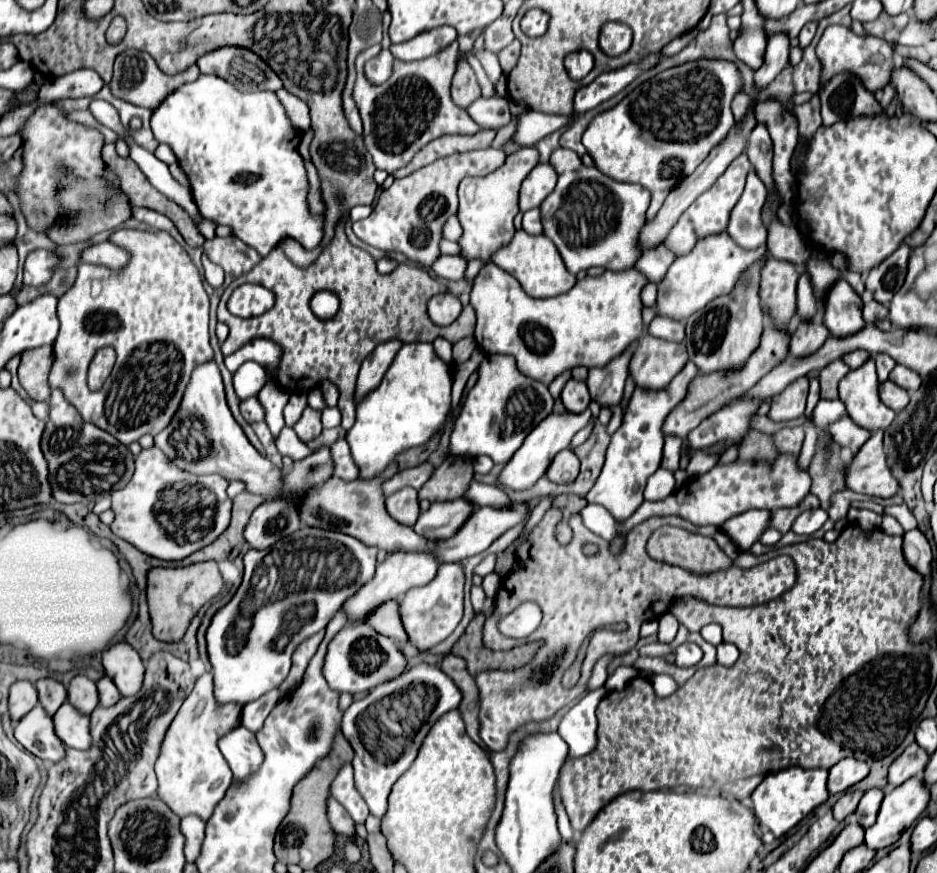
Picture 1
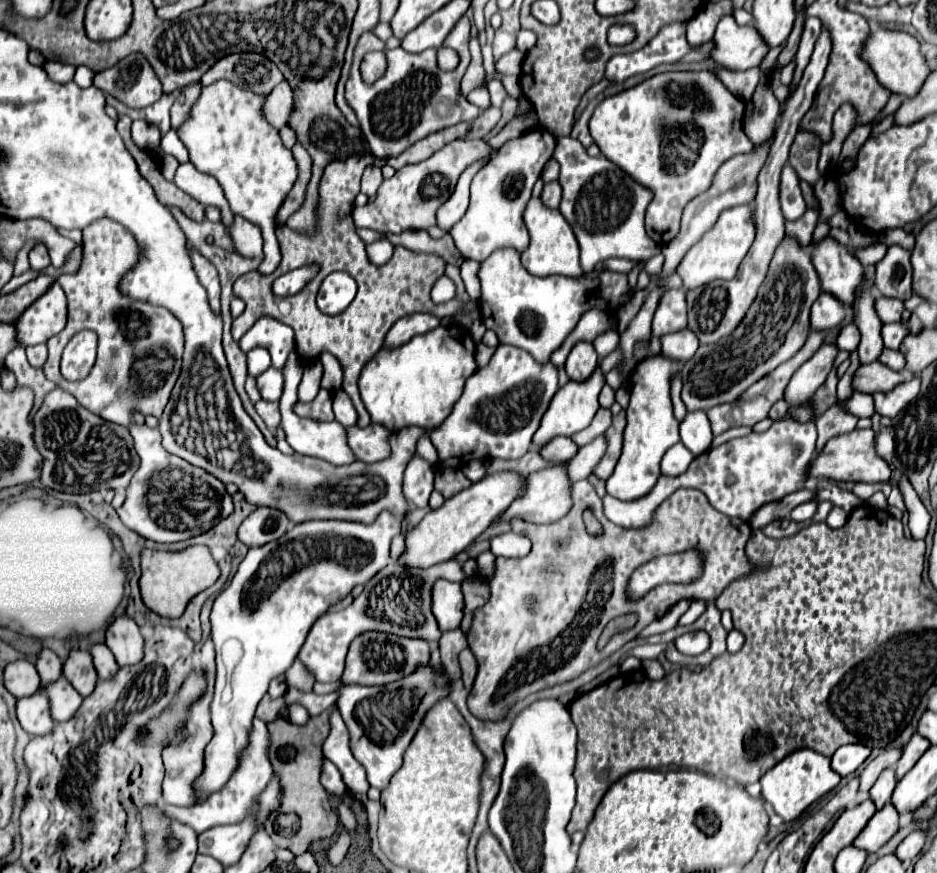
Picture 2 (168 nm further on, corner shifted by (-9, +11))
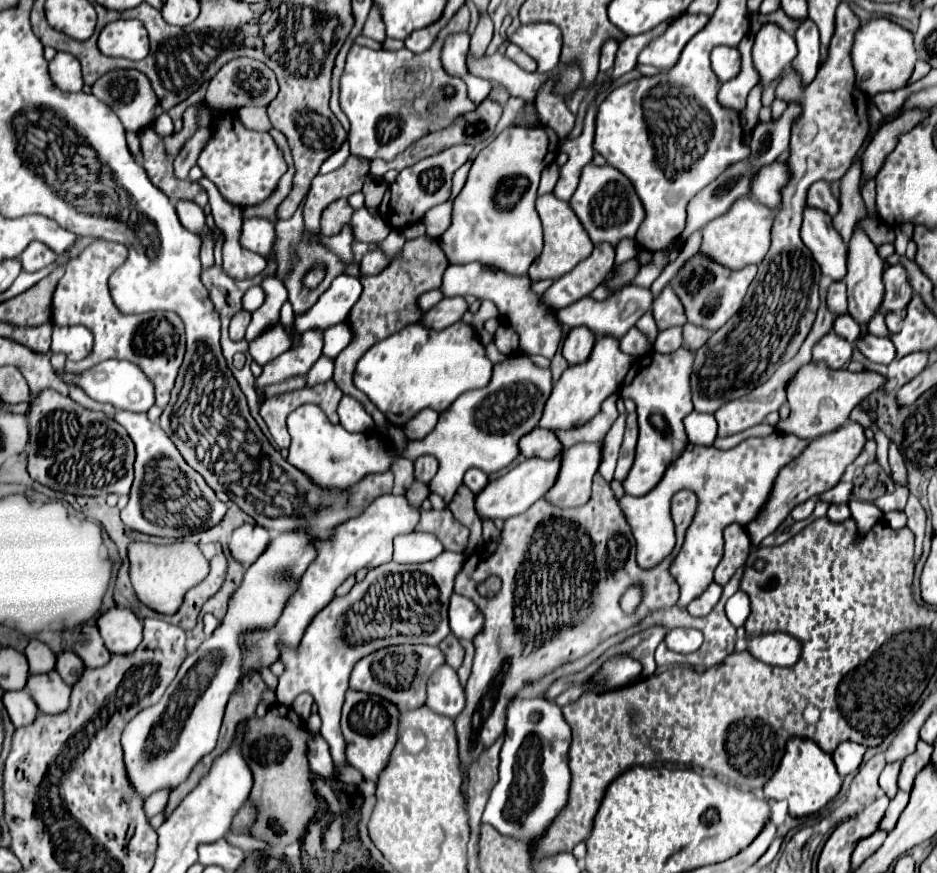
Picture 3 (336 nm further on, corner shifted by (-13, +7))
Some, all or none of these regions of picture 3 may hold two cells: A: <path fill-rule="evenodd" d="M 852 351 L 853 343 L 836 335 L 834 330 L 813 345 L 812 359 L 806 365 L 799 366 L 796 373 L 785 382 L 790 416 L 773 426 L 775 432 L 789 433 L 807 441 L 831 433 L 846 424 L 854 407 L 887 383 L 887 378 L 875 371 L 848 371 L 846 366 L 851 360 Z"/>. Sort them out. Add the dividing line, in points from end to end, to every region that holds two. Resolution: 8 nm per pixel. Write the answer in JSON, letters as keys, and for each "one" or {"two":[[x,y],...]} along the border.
{"A":{"two":[[811,360],[822,360],[835,369],[845,367]]}}

